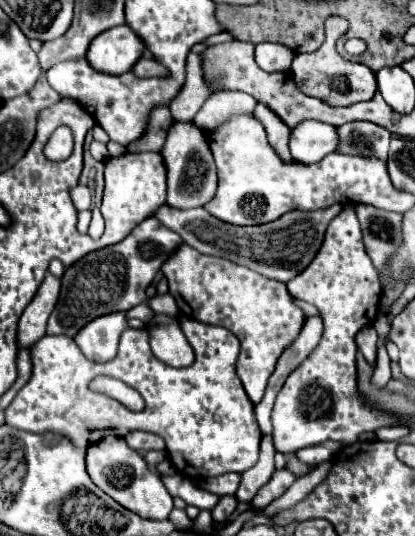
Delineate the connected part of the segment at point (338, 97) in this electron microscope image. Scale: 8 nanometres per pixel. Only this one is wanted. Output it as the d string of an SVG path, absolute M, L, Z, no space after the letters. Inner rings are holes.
M339 16L327 18L327 22L325 22L327 38L325 38L323 46L311 54L297 54L293 60L293 66L291 66L291 74L293 74L293 80L297 82L297 88L309 96L329 102L331 106L351 106L355 102L371 100L377 90L375 74L365 64L345 60L343 56L337 54L335 42L345 30L347 30L347 22L343 18L339 18Z

